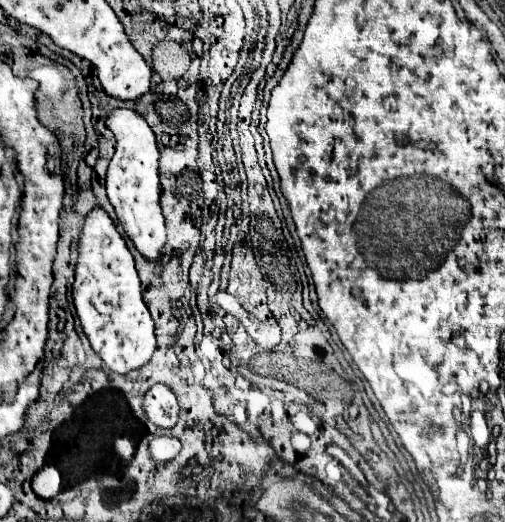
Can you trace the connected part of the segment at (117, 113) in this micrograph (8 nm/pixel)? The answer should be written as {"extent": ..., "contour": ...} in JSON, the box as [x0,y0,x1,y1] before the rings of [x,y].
{"extent":[106,110,166,262],"contour":[[[112,110],[106,116],[106,126],[114,132],[118,146],[110,160],[106,174],[106,194],[112,202],[118,222],[136,250],[148,260],[156,262],[166,244],[166,220],[160,208],[160,178],[158,178],[158,148],[156,136],[146,120],[134,110]]]}

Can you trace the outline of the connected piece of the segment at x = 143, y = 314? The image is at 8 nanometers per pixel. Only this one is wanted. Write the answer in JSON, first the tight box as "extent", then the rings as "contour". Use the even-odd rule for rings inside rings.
{"extent":[72,206,156,376],"contour":[[[98,206],[84,220],[78,252],[72,300],[84,334],[88,336],[94,352],[102,358],[104,366],[112,372],[124,376],[142,368],[150,362],[156,350],[154,320],[142,300],[134,258],[114,222]]]}

